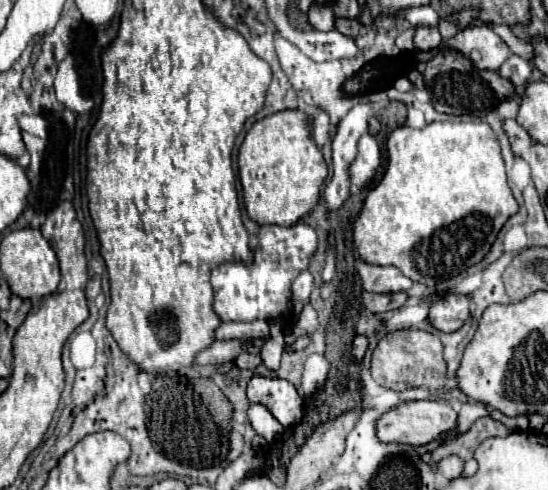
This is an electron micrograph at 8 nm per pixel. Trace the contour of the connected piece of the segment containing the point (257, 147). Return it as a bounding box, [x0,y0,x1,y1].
[238,110,328,226]

